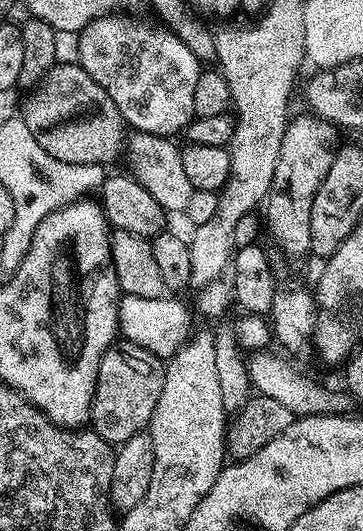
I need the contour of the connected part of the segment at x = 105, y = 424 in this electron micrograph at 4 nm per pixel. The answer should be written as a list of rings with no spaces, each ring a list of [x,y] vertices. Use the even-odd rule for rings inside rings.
[[[123,340],[113,342],[98,364],[98,380],[92,397],[91,429],[102,436],[102,440],[113,444],[145,433],[154,416],[158,396],[162,396],[164,368],[161,358],[146,352],[146,348]]]

